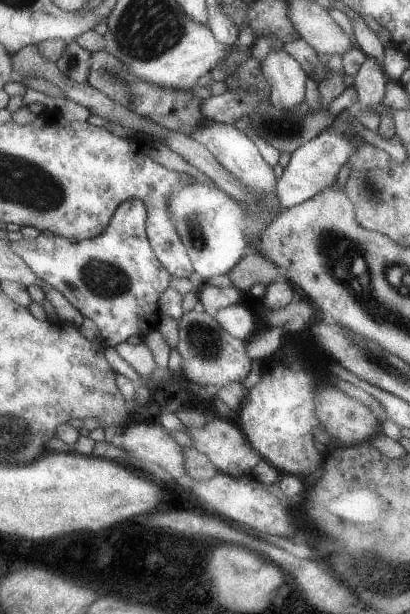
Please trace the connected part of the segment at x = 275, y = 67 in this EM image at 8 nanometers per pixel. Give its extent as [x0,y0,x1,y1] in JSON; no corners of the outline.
[261,37,308,110]

